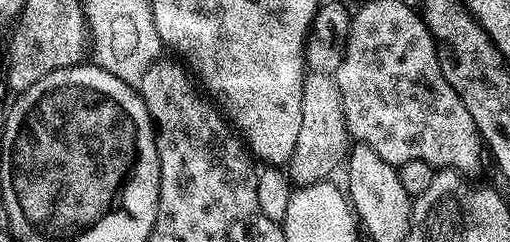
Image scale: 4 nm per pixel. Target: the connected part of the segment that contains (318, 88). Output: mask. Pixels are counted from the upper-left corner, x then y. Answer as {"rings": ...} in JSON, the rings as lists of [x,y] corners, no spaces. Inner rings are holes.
{"rings":[[[324,72],[305,73],[302,82],[302,101],[300,102],[300,135],[296,137],[296,150],[292,150],[292,158],[288,165],[288,175],[295,185],[320,184],[331,179],[334,171],[343,167],[352,147],[350,131],[344,122],[344,102],[340,98],[340,86],[333,75]]]}

